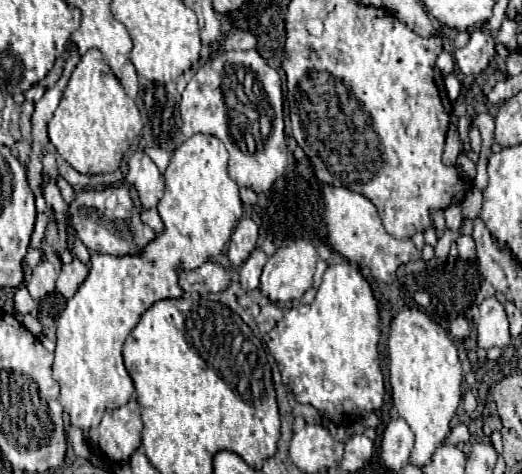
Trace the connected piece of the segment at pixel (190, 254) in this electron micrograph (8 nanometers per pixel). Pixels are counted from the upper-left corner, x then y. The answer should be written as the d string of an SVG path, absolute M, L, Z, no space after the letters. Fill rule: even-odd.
M192 135L186 139L172 155L168 169L164 171L164 195L158 201L158 211L164 221L164 233L158 235L142 255L92 255L90 273L80 285L76 295L66 303L58 319L58 339L56 339L56 359L52 367L52 377L60 383L60 403L70 417L74 427L88 431L102 421L102 415L110 409L122 407L130 401L134 393L134 383L122 361L122 345L128 333L136 327L142 313L158 299L182 297L178 287L178 271L200 267L204 261L220 255L230 241L232 229L240 221L244 207L238 197L238 185L228 175L228 151L224 143L214 135Z

